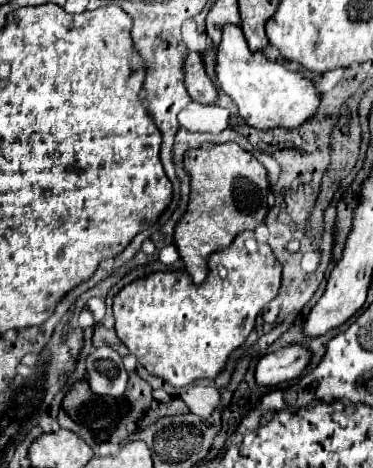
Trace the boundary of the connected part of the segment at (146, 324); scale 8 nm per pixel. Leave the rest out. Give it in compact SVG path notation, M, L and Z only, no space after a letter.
M242 231L230 247L212 253L208 267L210 273L200 285L196 285L186 271L170 269L130 283L114 297L114 319L120 341L150 375L164 379L172 387L186 387L198 379L216 379L224 371L228 357L244 345L254 329L256 317L278 295L282 281L280 261L266 243L256 241L254 231Z

